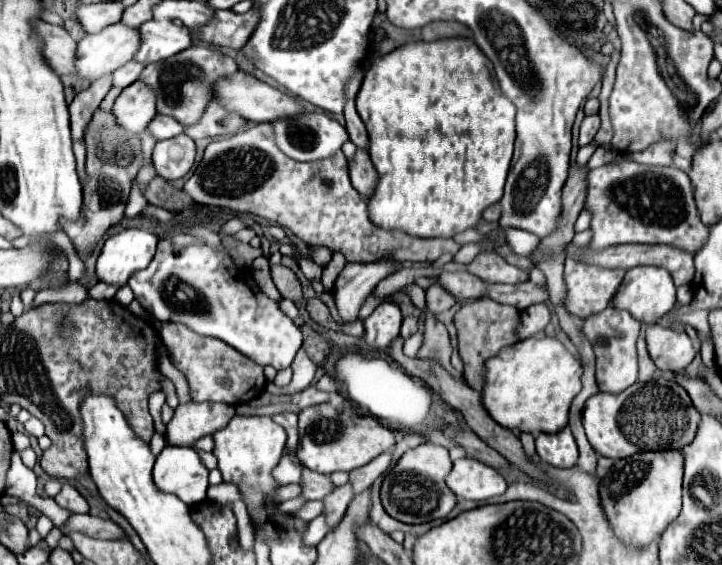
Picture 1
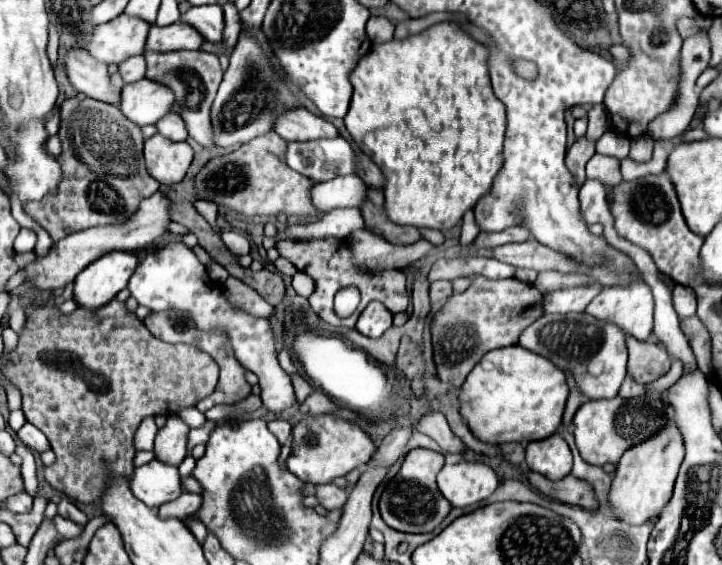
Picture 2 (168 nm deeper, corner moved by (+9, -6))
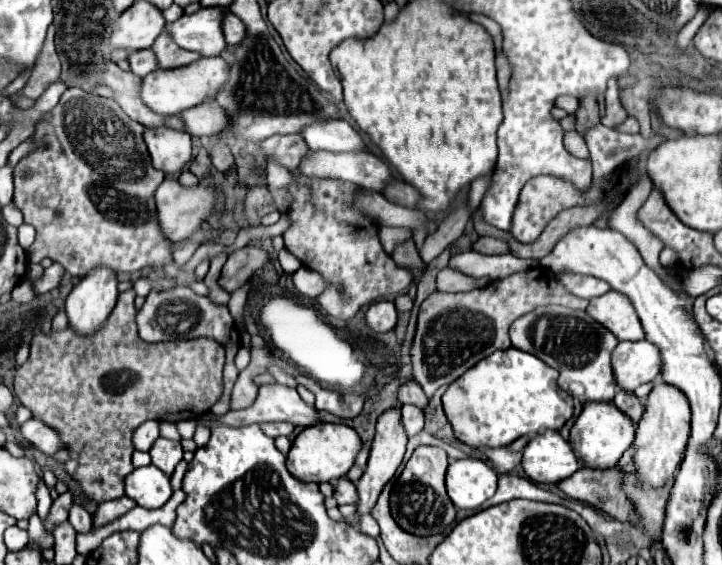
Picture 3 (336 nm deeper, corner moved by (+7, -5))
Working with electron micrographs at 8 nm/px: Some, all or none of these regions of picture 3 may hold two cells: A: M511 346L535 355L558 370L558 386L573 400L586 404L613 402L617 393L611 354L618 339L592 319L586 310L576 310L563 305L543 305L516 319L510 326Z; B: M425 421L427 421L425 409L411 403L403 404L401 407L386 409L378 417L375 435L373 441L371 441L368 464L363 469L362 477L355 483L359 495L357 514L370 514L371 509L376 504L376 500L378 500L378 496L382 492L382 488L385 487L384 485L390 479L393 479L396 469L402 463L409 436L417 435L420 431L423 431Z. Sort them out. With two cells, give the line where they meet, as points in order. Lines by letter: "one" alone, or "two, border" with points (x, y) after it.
A: one
B: two, border (401, 407), (401, 423), (405, 432), (409, 435)

